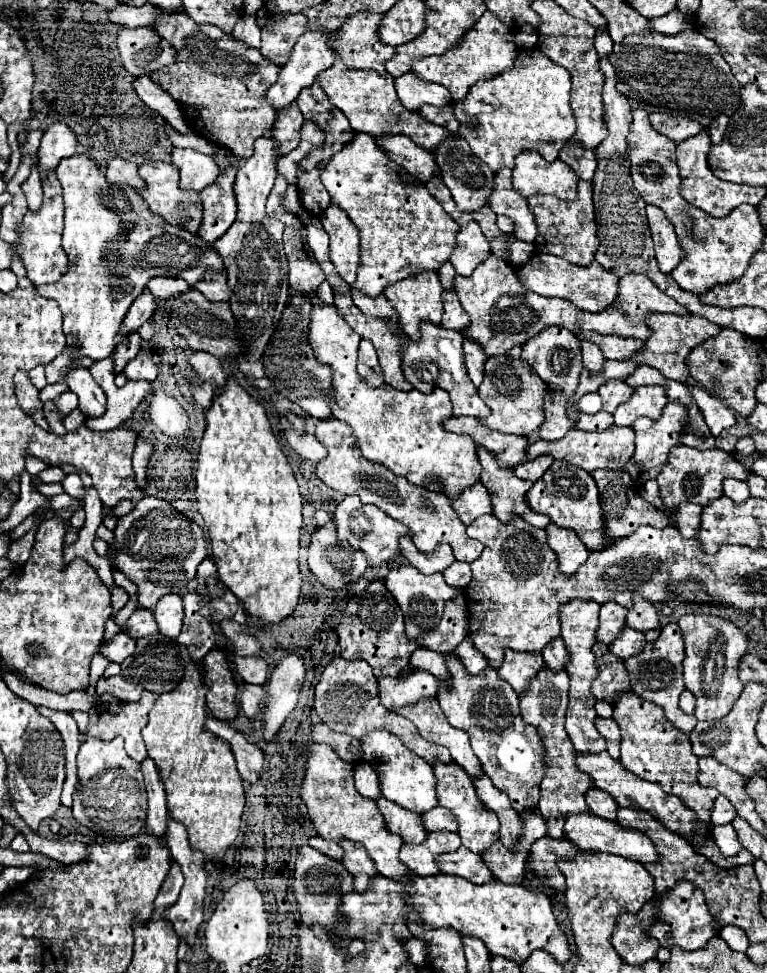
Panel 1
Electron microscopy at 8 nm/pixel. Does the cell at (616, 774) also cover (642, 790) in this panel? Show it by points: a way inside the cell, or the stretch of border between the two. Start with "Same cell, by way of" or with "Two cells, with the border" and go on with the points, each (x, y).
Same cell, by way of (626, 786)

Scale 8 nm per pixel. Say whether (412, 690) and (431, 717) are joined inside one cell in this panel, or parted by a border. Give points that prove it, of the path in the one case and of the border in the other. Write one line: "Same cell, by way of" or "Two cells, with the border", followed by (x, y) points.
Two cells, with the border (397, 711), (400, 709), (406, 709), (409, 706), (417, 705), (418, 703), (425, 701), (426, 699), (436, 698)

